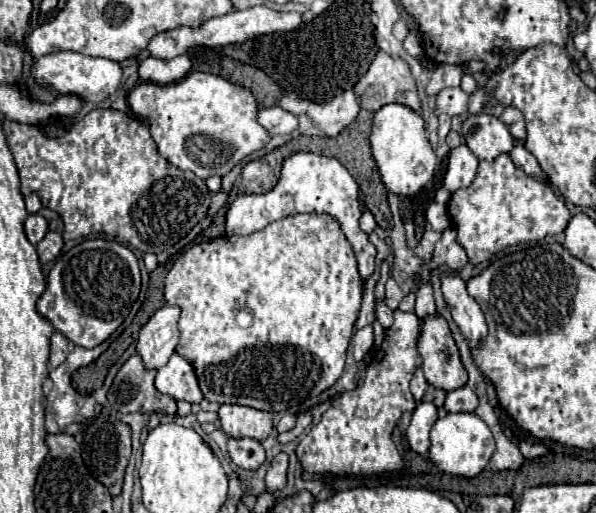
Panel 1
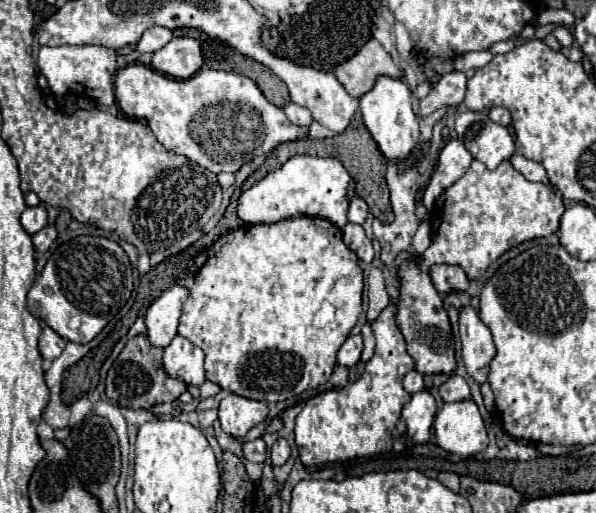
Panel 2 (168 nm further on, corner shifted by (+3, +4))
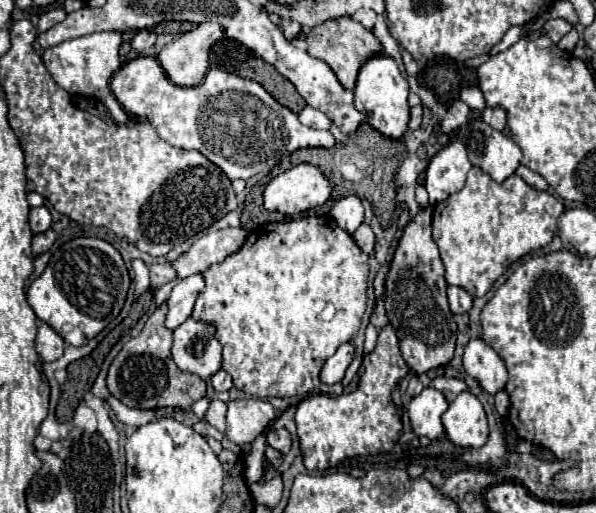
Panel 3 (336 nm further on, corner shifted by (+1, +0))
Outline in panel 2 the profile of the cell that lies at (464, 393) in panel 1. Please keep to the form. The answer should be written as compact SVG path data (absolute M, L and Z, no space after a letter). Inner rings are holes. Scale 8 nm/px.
M450 376L444 384L438 386L438 394L444 402L458 402L470 398L470 388L462 376Z

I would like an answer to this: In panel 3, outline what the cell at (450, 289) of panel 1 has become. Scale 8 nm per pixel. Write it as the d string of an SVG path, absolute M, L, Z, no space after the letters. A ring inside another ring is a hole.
M472 338L464 348L464 370L478 380L482 390L496 394L504 388L508 374L504 360L482 338Z

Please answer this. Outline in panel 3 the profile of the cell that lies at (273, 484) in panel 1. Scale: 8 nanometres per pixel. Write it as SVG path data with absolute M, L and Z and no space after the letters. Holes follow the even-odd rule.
M284 428L282 430L268 430L268 444L278 452L288 454L290 452L290 444L292 444L288 430L284 430Z

